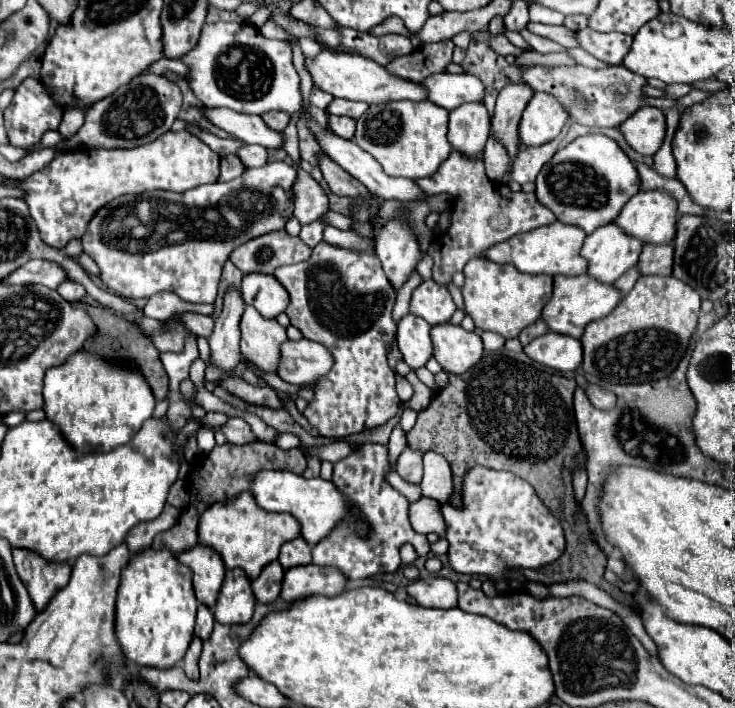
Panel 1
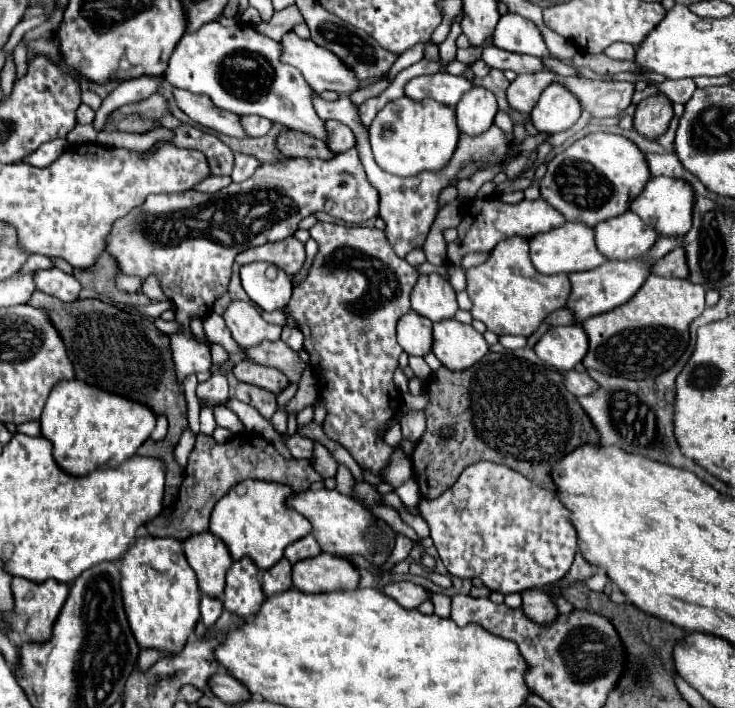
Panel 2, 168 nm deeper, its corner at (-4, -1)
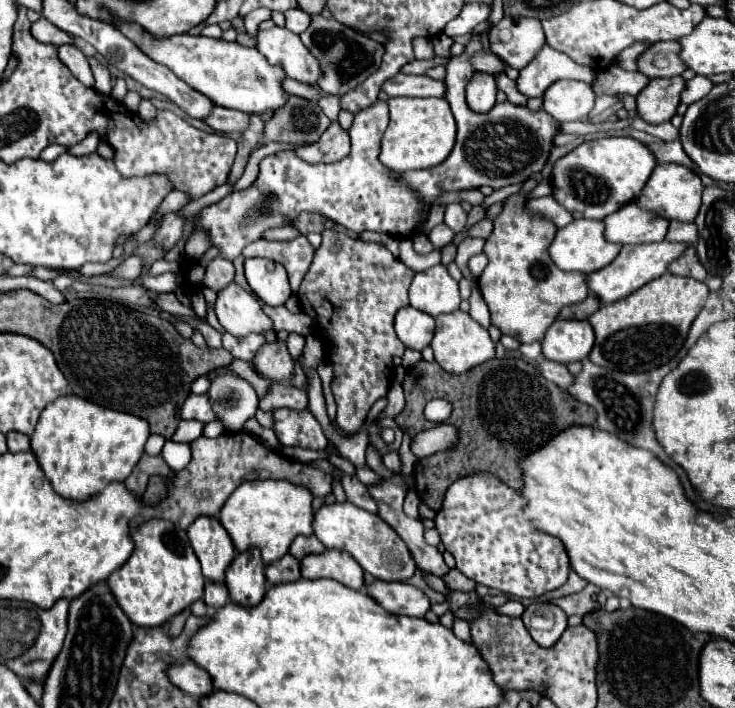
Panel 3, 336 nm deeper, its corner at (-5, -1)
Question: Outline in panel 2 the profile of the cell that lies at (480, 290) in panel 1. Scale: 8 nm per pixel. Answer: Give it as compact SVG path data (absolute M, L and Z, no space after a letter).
M512 237L510 241L500 241L486 263L478 265L478 267L470 267L466 269L466 277L468 277L468 297L472 299L472 317L482 321L488 331L496 333L496 335L522 335L522 337L530 337L534 333L534 329L538 329L538 325L556 309L562 309L566 305L566 299L570 295L570 283L568 283L568 275L542 275L534 269L530 255L528 255L528 239L522 237Z

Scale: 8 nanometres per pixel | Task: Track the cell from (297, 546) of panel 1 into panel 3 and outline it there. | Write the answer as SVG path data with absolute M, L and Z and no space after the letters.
M299 535L299 537L295 537L295 541L291 543L289 553L291 553L293 557L297 557L297 559L303 559L305 555L311 555L311 553L321 553L323 549L325 549L325 547L321 545L321 541L319 541L315 535L309 535L309 537Z

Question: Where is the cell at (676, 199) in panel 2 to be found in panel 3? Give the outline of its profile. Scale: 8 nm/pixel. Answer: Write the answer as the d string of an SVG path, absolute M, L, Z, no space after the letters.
M663 163L657 165L655 171L651 173L647 185L643 187L641 197L637 199L637 203L643 209L649 209L653 213L659 213L667 219L677 219L677 221L693 221L699 205L701 205L701 191L703 191L703 183L699 179L697 173L693 173L691 169L677 165L677 163Z

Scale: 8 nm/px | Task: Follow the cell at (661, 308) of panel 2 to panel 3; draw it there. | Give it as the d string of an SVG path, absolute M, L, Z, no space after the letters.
M665 273L635 293L609 305L601 305L587 321L595 329L595 347L589 359L595 365L619 371L651 371L665 365L681 349L693 319L703 309L709 289L703 281Z

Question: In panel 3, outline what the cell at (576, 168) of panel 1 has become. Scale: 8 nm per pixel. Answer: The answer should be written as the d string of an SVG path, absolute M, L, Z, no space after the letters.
M605 137L587 141L561 157L553 167L553 197L573 215L605 219L619 207L637 199L653 173L657 159L653 151L631 137Z

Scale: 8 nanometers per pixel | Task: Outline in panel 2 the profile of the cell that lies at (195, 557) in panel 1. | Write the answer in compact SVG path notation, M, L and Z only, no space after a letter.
M202 533L202 537L188 537L182 545L190 567L196 571L200 591L208 597L220 599L224 593L226 571L232 565L224 541L212 533Z

